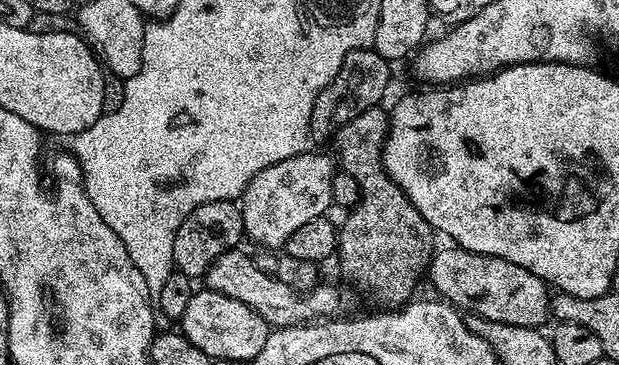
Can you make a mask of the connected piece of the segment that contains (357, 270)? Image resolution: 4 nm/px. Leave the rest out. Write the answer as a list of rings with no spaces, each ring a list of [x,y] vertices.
[[[378,106],[363,110],[338,129],[331,140],[337,147],[335,160],[340,171],[351,174],[361,191],[357,205],[348,209],[349,217],[340,221],[335,261],[359,291],[366,292],[377,306],[393,310],[414,299],[417,272],[424,273],[433,258],[435,229],[383,166],[381,151],[389,135],[389,112],[383,109]]]

